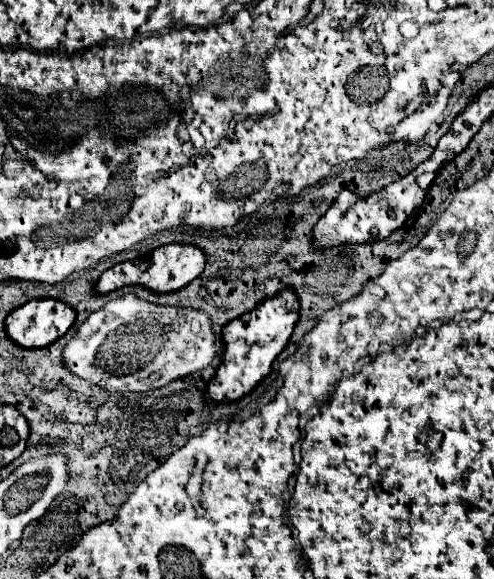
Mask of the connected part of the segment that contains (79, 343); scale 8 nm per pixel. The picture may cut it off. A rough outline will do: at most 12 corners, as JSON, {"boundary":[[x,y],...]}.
{"boundary":[[135,295],[91,313],[63,367],[145,393],[221,355],[203,311]]}

